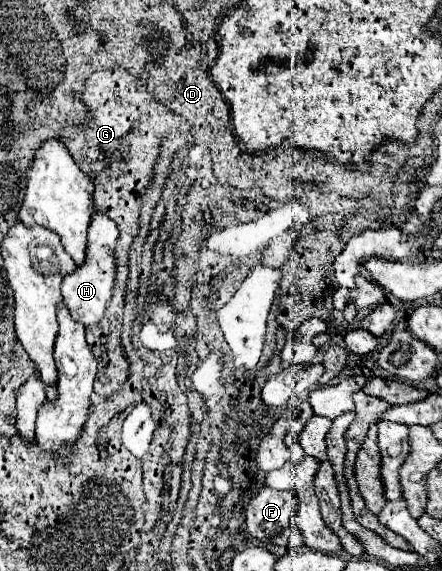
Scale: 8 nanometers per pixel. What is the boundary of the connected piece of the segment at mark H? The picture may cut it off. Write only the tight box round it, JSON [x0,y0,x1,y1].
[60,212,118,326]

